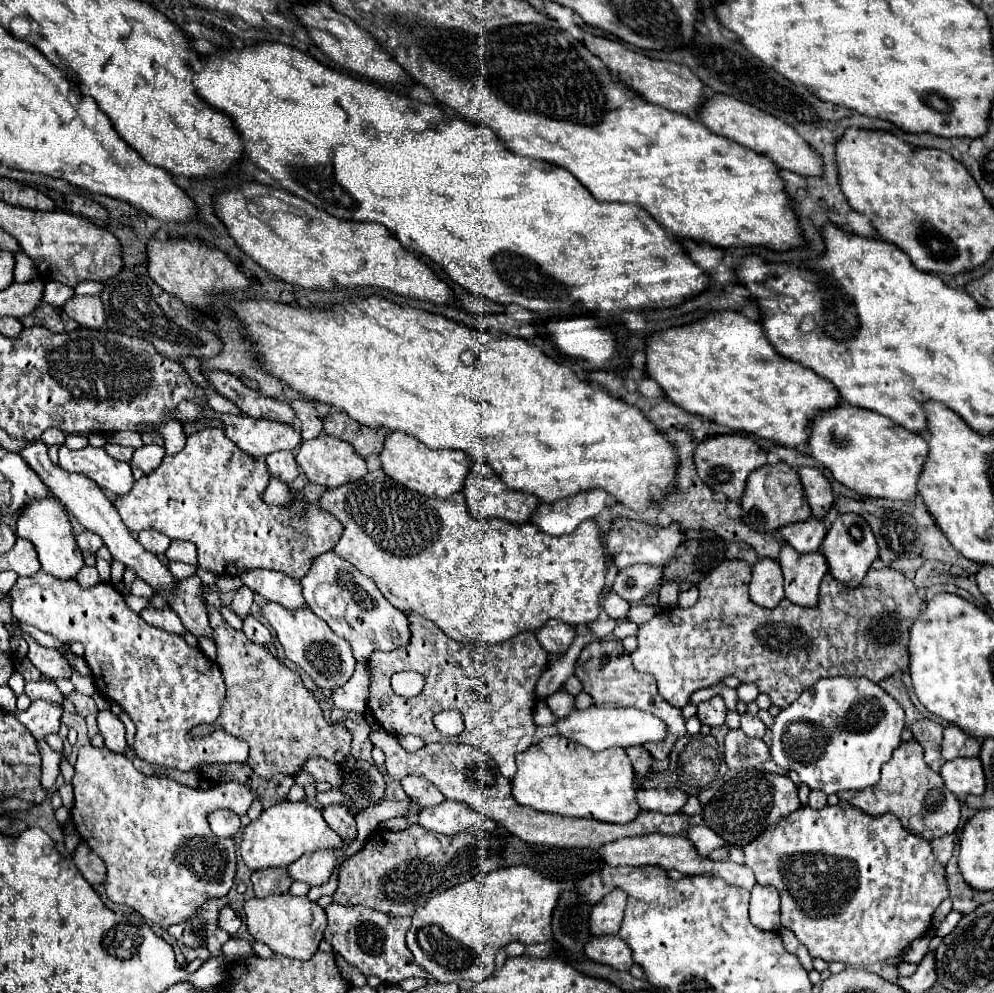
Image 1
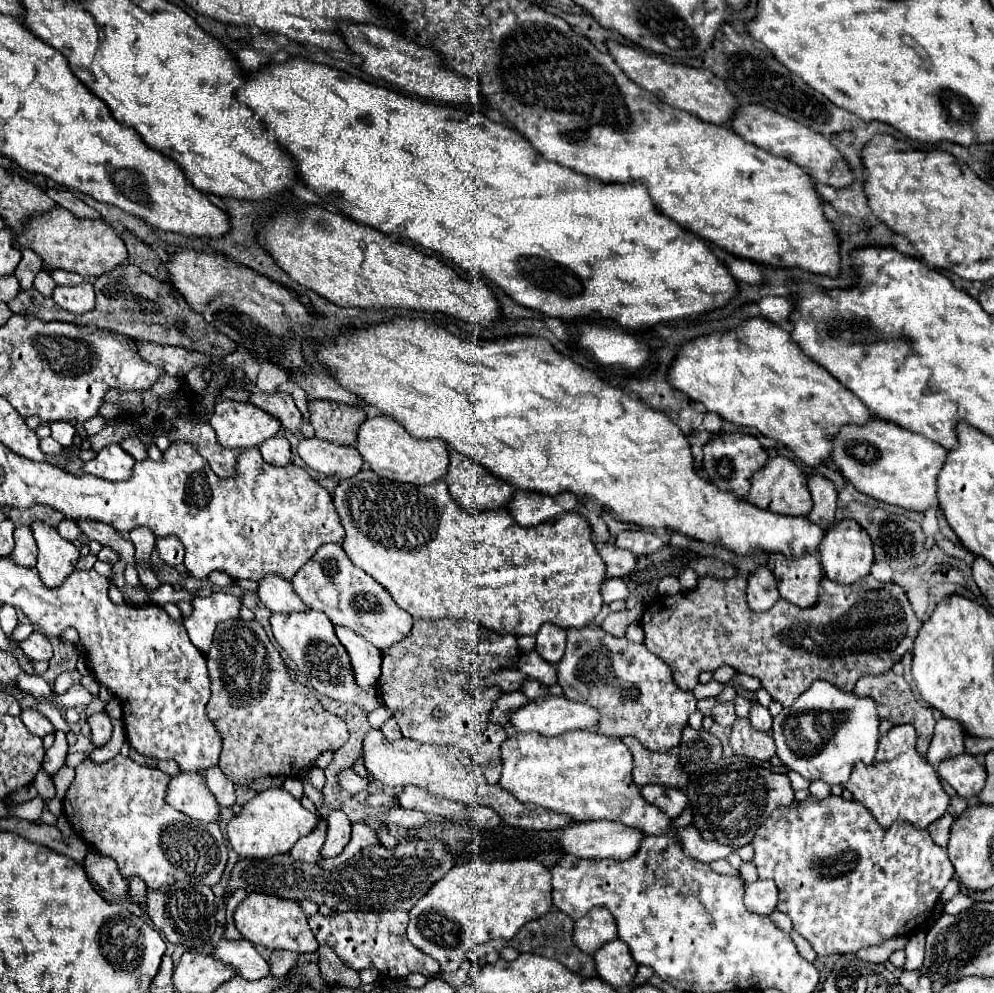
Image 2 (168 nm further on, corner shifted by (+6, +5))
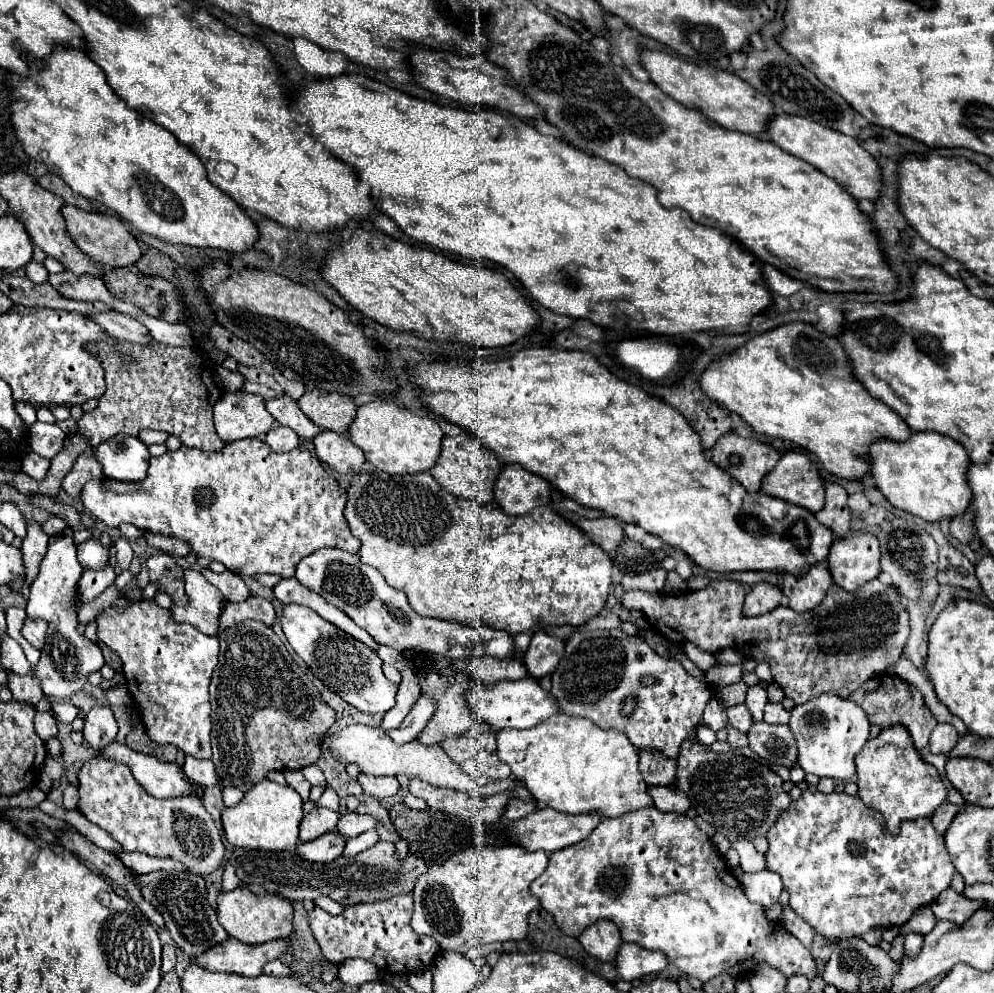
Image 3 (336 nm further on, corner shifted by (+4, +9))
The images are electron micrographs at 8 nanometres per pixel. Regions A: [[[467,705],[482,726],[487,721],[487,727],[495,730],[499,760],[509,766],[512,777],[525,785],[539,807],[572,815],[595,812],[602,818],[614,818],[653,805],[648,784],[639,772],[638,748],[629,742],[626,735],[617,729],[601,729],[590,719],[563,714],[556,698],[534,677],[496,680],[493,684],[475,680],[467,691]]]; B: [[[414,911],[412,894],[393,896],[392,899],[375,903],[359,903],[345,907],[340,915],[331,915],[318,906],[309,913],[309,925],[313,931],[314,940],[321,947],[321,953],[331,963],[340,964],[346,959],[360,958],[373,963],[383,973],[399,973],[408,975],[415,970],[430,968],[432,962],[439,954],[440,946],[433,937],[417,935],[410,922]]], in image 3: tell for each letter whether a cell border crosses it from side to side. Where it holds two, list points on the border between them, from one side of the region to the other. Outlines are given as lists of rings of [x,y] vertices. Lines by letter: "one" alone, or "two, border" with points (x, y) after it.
A: two, border (562, 712), (553, 714), (549, 718), (528, 728), (506, 727), (496, 732)
B: one

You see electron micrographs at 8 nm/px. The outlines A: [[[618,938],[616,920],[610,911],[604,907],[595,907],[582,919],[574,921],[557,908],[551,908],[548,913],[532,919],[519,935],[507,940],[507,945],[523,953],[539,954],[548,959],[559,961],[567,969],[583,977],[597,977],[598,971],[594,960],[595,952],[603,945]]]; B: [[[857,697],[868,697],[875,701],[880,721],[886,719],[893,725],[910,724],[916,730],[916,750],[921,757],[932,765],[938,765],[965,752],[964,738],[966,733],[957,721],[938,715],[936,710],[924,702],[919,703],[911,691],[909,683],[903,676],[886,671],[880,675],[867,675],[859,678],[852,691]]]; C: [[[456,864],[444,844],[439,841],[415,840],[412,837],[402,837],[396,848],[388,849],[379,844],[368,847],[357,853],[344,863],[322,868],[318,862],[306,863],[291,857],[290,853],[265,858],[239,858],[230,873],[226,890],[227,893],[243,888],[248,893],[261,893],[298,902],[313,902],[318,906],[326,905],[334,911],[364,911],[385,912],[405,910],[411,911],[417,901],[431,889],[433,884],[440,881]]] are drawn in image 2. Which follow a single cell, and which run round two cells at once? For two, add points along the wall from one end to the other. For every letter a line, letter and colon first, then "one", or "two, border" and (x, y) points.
A: two, border (574, 921), (571, 935), (574, 944), (586, 954), (593, 956)
B: two, border (939, 715), (933, 727), (933, 734), (925, 754), (926, 757)
C: one

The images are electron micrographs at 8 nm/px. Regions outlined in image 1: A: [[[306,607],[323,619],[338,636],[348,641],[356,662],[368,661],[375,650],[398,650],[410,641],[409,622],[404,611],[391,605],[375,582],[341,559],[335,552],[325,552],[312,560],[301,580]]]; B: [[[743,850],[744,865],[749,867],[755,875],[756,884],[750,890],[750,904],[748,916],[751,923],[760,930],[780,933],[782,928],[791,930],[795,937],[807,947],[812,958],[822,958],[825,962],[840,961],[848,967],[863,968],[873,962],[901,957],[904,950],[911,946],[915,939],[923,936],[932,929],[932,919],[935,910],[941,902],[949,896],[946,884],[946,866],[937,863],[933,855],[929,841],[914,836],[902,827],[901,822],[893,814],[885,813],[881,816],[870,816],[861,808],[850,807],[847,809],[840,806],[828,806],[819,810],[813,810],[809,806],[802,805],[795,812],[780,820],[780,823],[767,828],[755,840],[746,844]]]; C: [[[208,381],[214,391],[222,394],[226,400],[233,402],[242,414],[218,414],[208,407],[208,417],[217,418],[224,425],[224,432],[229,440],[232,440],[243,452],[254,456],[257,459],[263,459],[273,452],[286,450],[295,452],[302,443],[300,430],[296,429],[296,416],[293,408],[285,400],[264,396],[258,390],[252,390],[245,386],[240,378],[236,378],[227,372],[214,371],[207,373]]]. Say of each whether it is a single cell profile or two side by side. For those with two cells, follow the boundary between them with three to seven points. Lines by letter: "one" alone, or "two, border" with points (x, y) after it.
A: one
B: two, border (756, 884), (770, 884), (778, 892), (779, 921), (782, 927)
C: two, border (242, 412), (244, 415), (251, 417), (262, 417), (294, 425)

